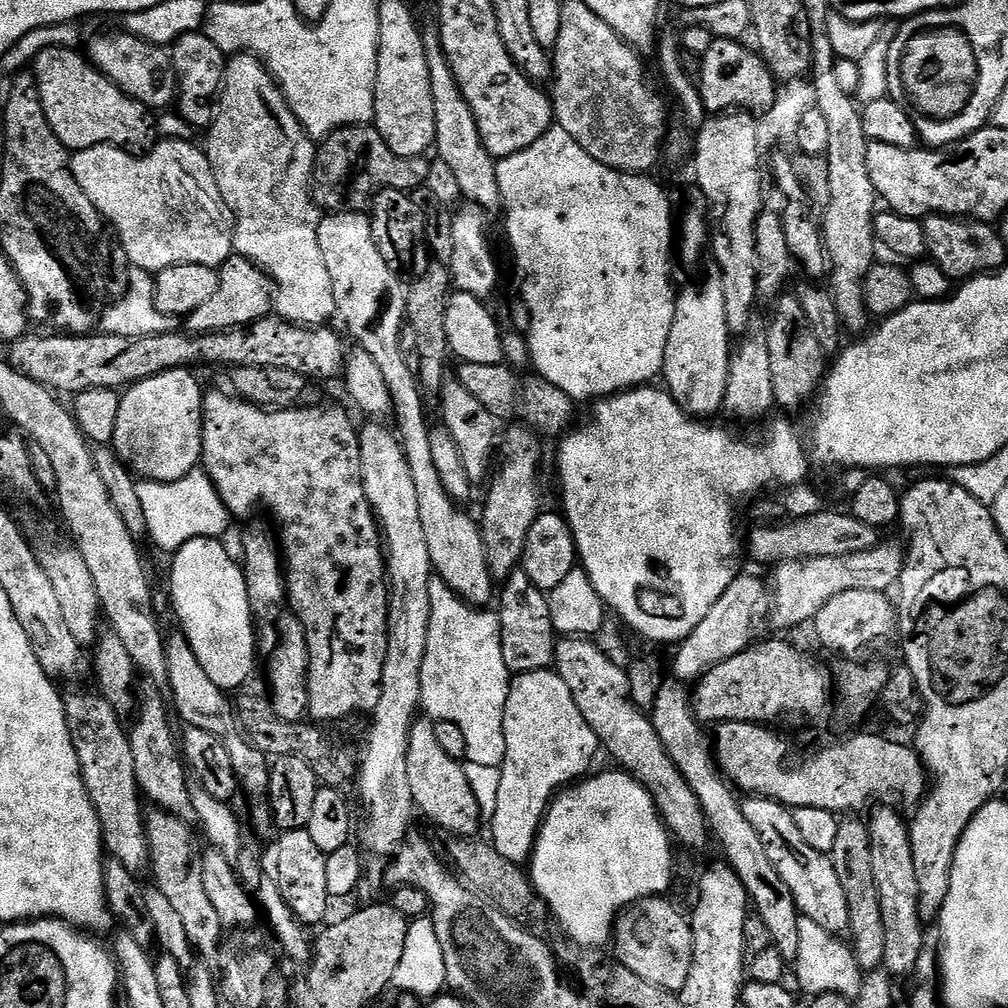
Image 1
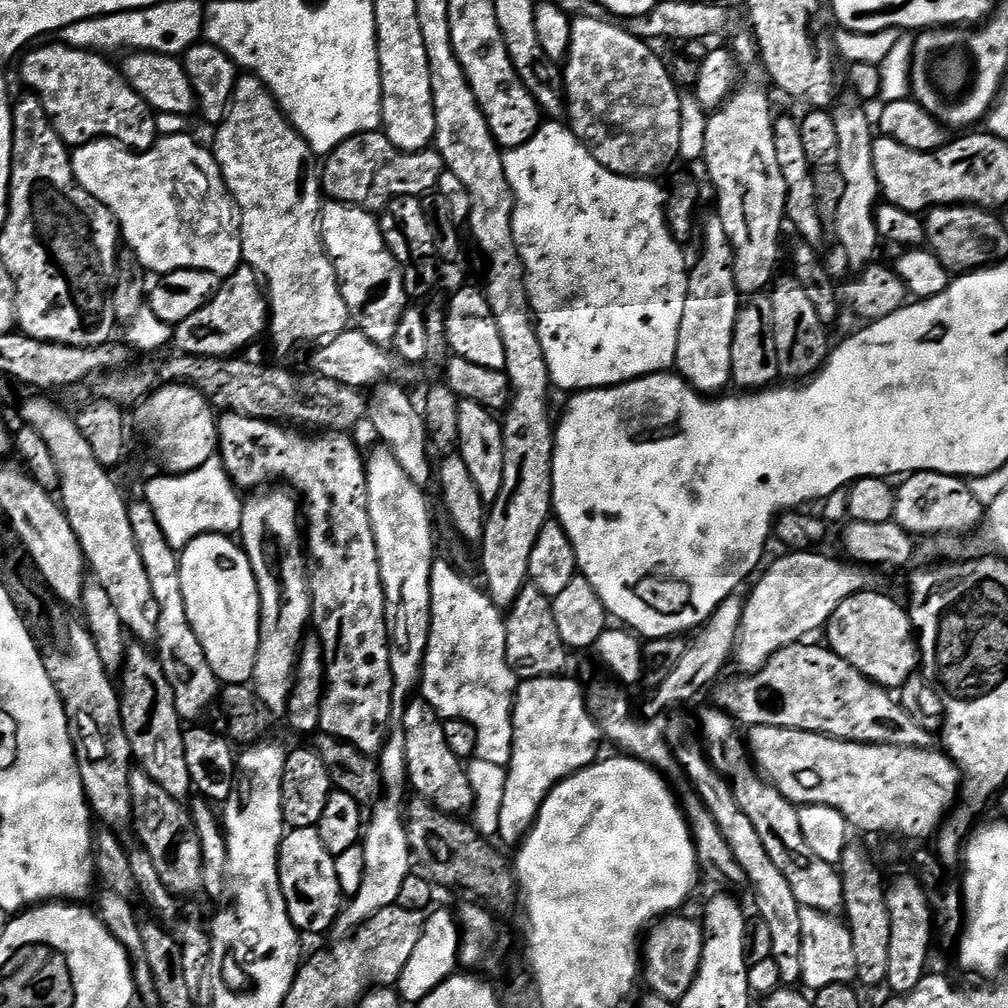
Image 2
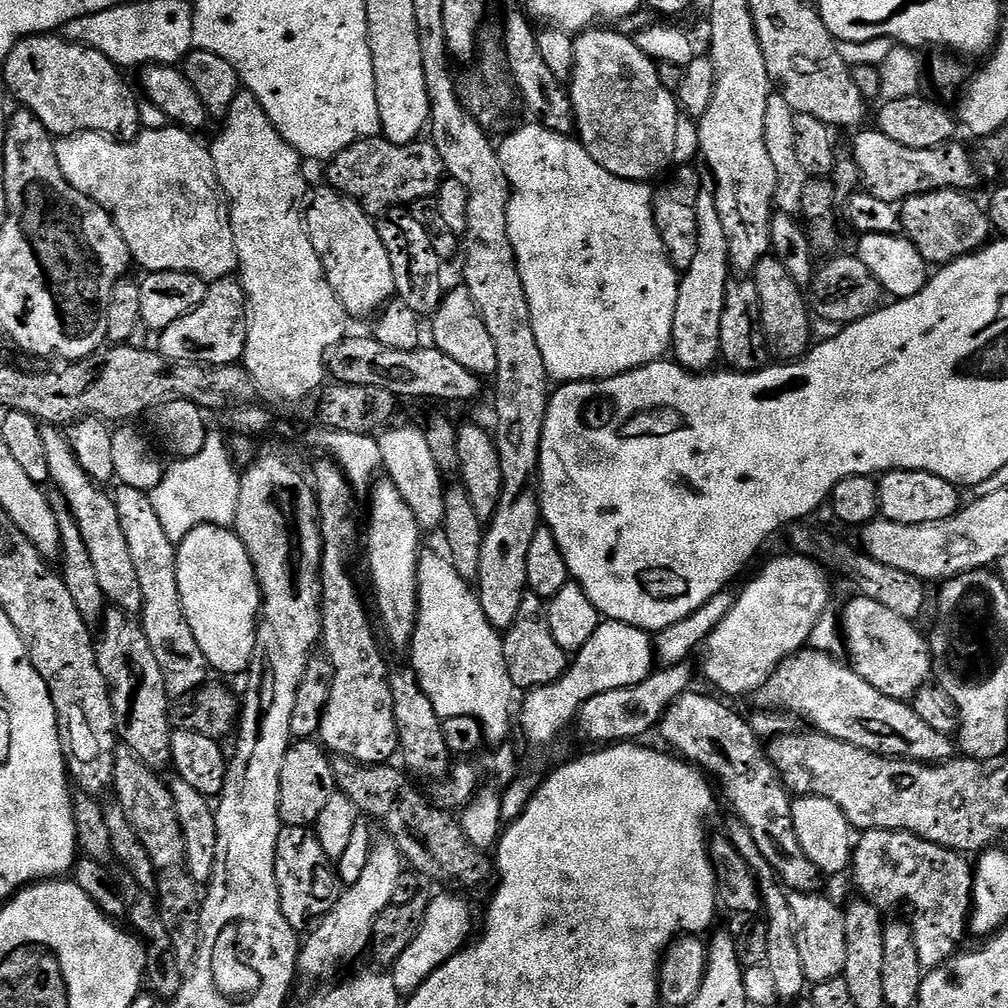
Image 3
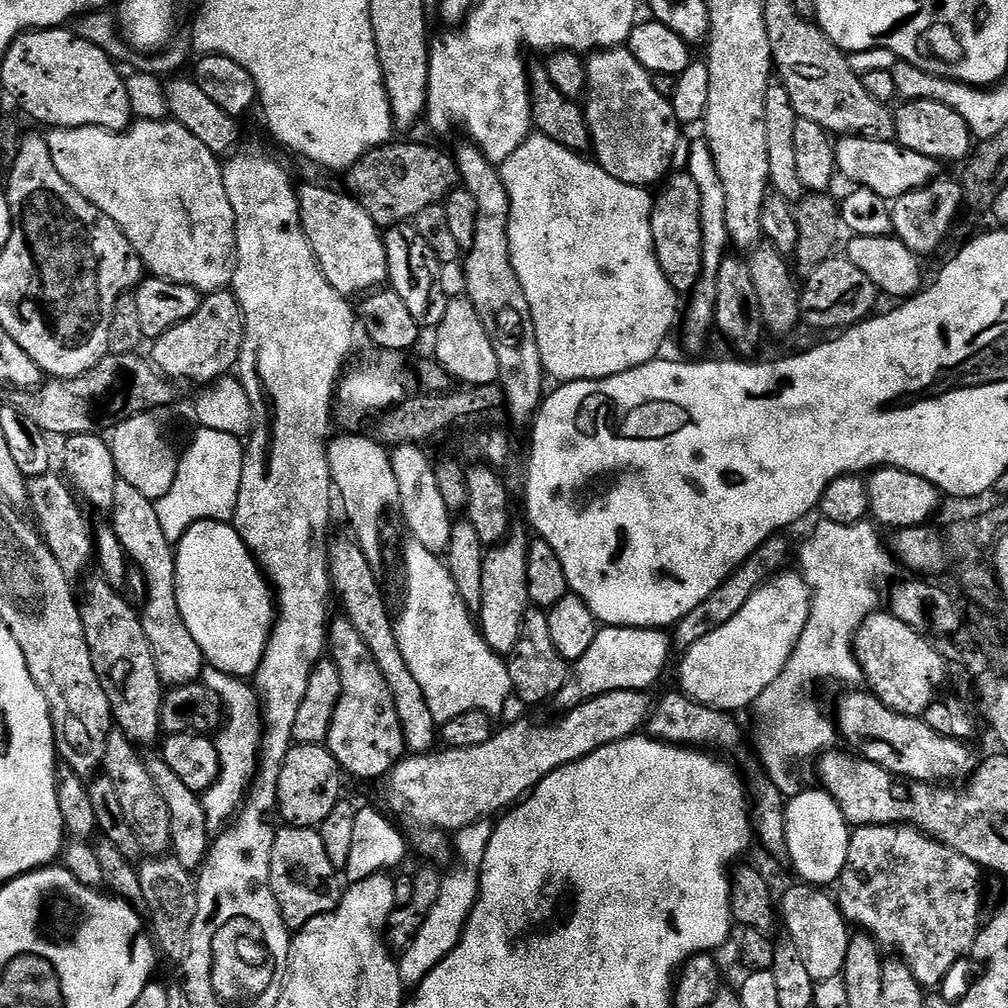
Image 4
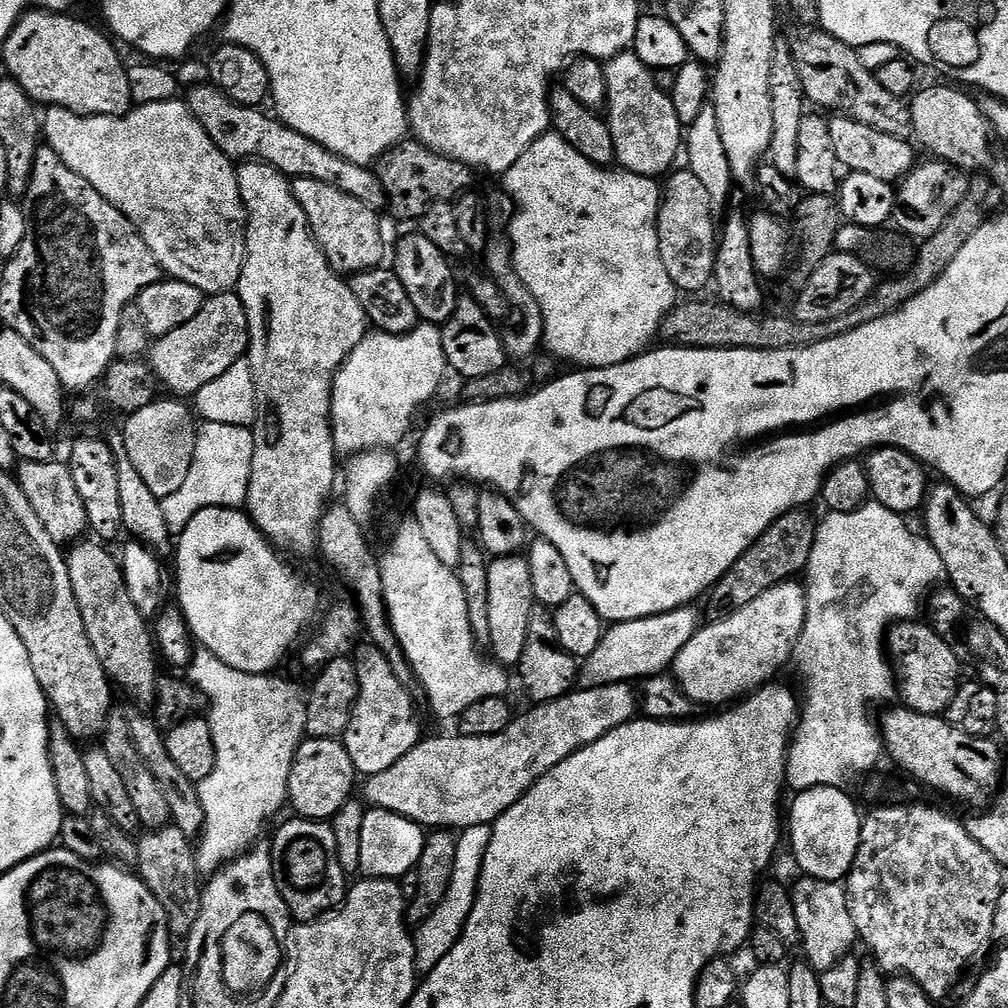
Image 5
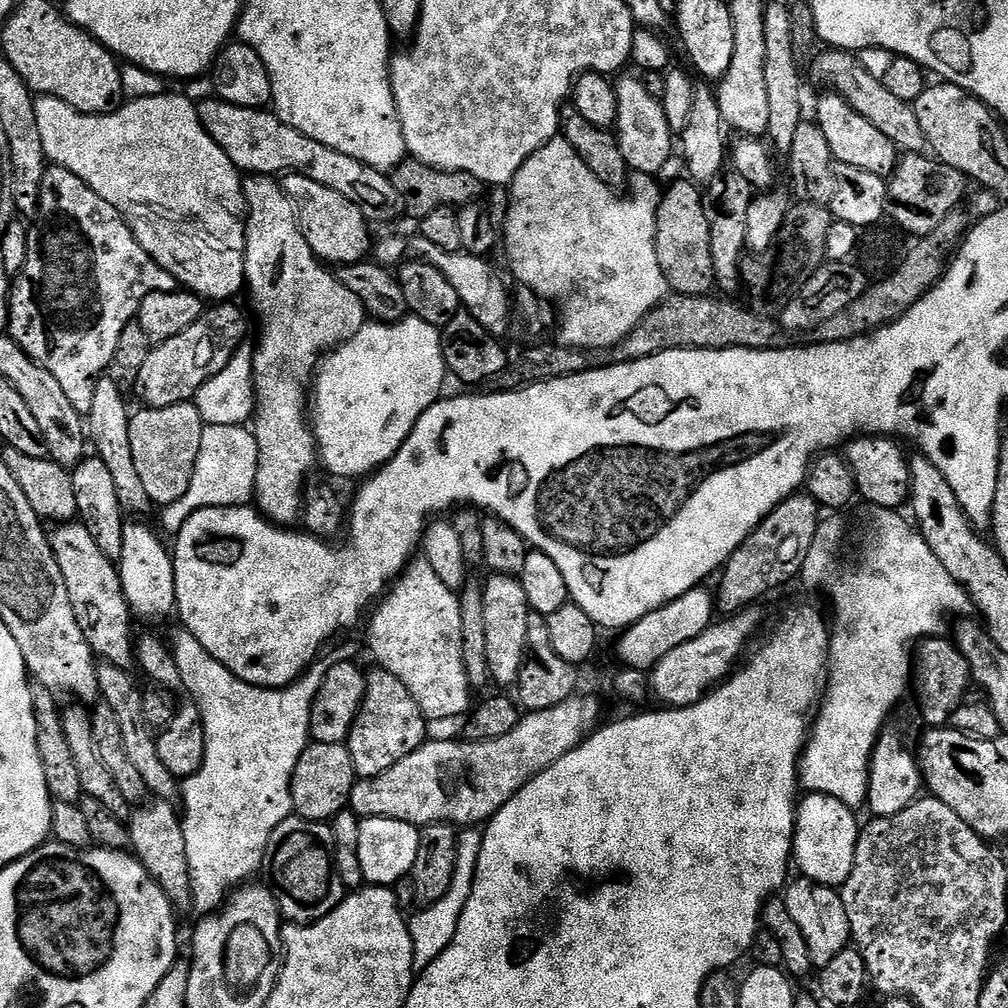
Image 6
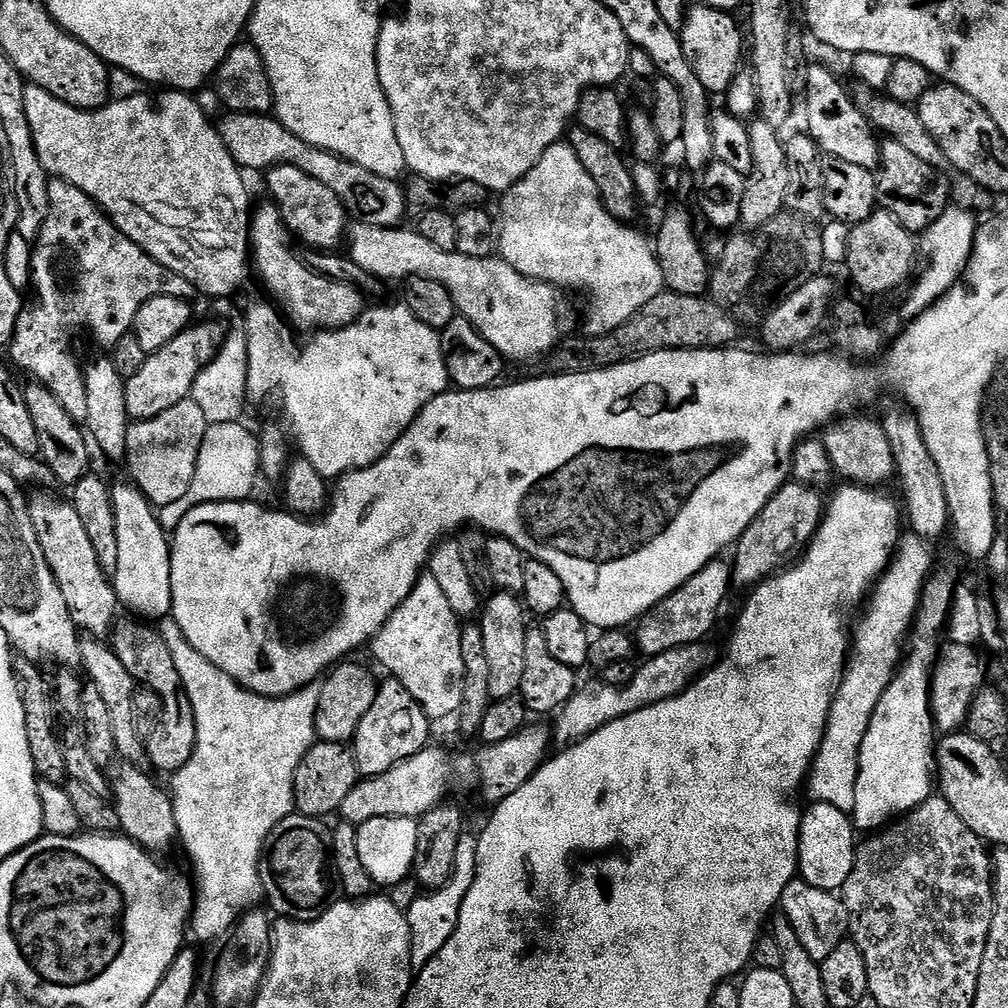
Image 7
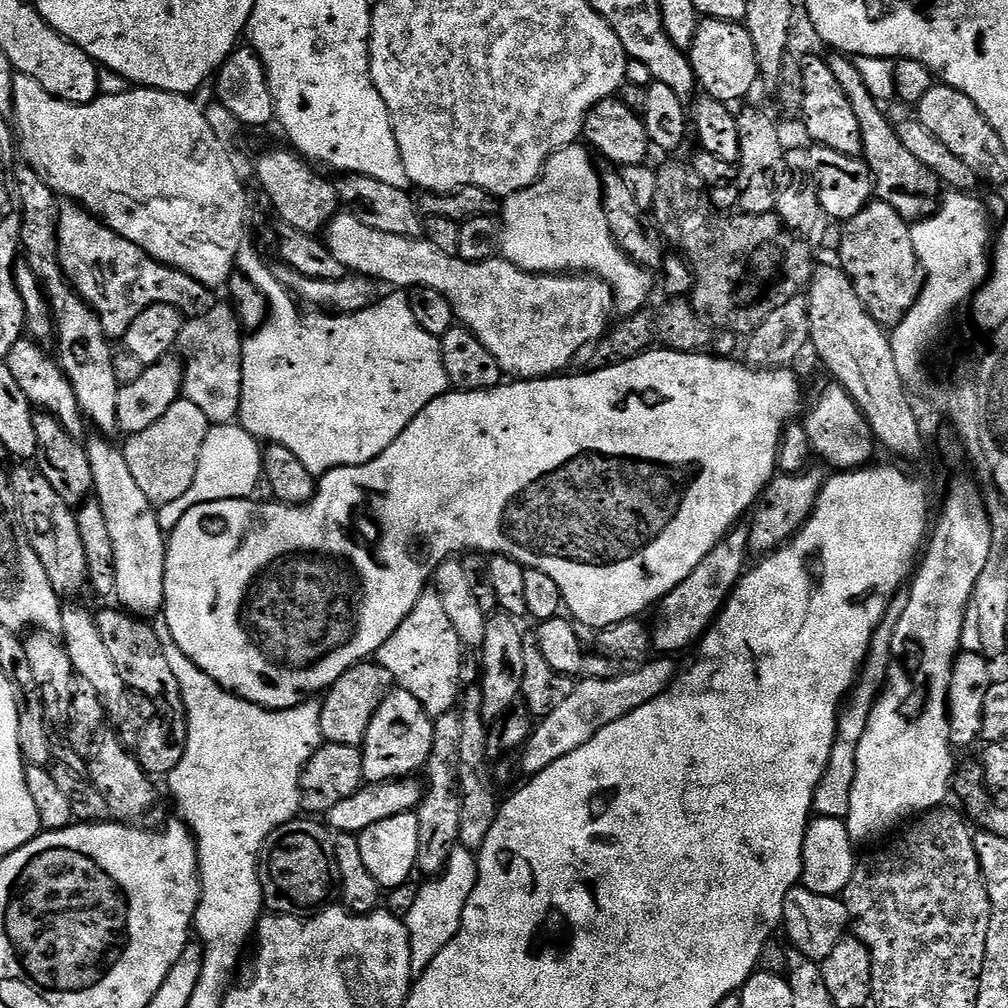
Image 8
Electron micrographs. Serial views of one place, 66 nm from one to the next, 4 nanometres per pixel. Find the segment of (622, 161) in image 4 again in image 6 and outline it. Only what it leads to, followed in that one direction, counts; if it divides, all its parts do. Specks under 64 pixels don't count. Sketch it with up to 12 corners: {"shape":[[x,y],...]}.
{"shape":[[621,75],[616,141],[633,173],[660,174],[674,133],[659,95]]}

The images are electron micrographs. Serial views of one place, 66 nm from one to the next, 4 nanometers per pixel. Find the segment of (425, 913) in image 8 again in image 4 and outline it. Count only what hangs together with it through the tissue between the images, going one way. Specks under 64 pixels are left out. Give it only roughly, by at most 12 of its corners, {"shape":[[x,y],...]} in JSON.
{"shape":[[487,818],[455,833],[460,865],[441,879],[422,930],[399,957],[421,984],[460,944],[480,899],[493,831]]}

